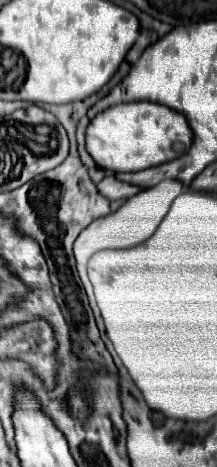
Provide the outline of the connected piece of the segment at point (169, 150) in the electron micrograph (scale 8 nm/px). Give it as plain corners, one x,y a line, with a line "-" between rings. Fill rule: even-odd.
154,102
118,104
98,112
86,128
86,150
108,172
138,172
174,160
192,146
192,132
180,112

